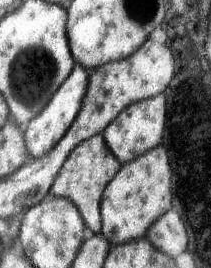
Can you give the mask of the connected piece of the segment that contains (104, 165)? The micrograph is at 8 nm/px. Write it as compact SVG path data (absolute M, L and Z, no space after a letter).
M103 134L94 135L91 139L79 143L71 155L67 157L65 165L61 167L57 179L53 182L50 189L50 195L53 197L62 197L69 199L77 208L84 224L93 231L95 235L101 235L102 221L100 214L101 196L107 184L117 175L120 170L121 163L111 153Z

